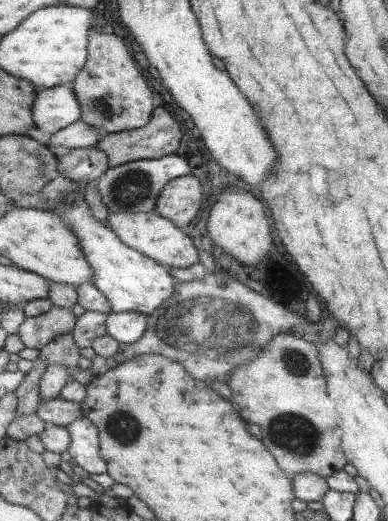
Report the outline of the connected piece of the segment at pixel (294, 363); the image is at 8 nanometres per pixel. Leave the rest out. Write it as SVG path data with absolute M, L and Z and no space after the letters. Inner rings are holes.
M281 334L267 348L263 348L263 352L256 355L253 361L248 361L236 369L228 381L232 395L235 397L233 399L235 407L239 407L245 421L263 427L263 435L265 435L263 441L267 443L267 449L279 459L279 465L292 480L305 472L313 472L328 478L343 471L345 465L350 463L343 449L343 429L338 427L336 404L328 391L327 374L321 357L315 344L294 334Z

